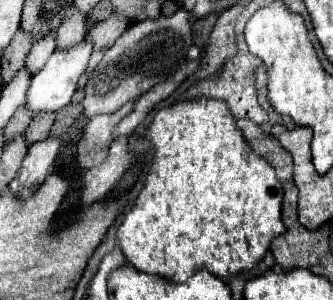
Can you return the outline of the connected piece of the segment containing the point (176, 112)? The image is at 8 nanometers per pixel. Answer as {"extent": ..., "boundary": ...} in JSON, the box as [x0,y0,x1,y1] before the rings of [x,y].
{"extent":[117,100,285,282],"boundary":[[[207,100],[173,104],[155,114],[145,136],[153,140],[157,150],[145,186],[117,232],[125,260],[139,272],[173,282],[185,282],[203,268],[219,280],[253,270],[265,258],[271,240],[285,230],[281,220],[283,188],[275,170],[263,158],[255,156],[241,138],[227,108],[223,104],[207,104]]]}

